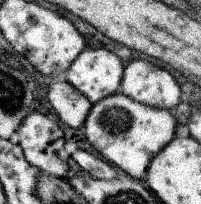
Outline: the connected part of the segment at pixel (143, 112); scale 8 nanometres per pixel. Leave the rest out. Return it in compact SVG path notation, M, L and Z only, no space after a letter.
M121 92L93 104L83 124L87 140L100 157L139 182L145 180L149 164L157 153L175 138L175 126L173 111L135 102Z

